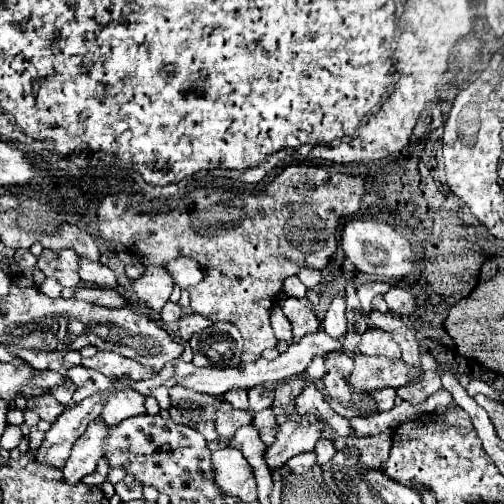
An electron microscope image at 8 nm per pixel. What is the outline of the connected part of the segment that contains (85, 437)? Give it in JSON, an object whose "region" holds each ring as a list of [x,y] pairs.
{"region":[[[96,418],[88,424],[86,432],[78,438],[68,462],[62,468],[64,480],[68,484],[78,484],[82,476],[92,474],[96,470],[96,464],[102,458],[102,444],[106,440],[108,430],[110,426],[102,424],[102,418]]]}

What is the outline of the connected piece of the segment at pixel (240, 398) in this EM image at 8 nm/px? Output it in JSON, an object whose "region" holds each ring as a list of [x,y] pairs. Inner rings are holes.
{"region":[[[232,388],[226,394],[222,394],[222,398],[228,400],[234,408],[246,408],[248,406],[248,402],[246,402],[246,390],[244,388]]]}

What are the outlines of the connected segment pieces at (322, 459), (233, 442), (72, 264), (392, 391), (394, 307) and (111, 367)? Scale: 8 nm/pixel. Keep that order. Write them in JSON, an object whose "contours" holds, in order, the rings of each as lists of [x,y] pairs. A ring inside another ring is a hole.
{"contours":[[[[320,440],[320,442],[316,444],[314,452],[316,452],[318,464],[322,466],[322,464],[326,464],[326,462],[330,462],[330,460],[334,458],[334,454],[336,454],[336,448],[332,446],[332,442],[330,442],[330,440]]],[[[242,426],[242,428],[238,428],[236,434],[230,438],[228,446],[238,448],[254,470],[262,470],[264,468],[264,460],[262,460],[264,444],[258,438],[258,430],[254,426]]],[[[44,250],[38,258],[38,268],[56,278],[62,286],[76,288],[80,284],[78,276],[78,254],[74,250]]],[[[382,388],[382,390],[372,390],[370,396],[378,402],[378,410],[390,410],[394,406],[396,398],[396,388]]],[[[394,286],[386,296],[384,296],[390,312],[394,314],[414,314],[418,310],[418,300],[416,296],[406,290],[406,288],[398,288]]],[[[98,350],[92,358],[84,358],[82,366],[90,370],[98,370],[108,378],[128,376],[130,380],[142,380],[142,378],[152,376],[152,368],[142,366],[136,360],[130,360],[126,356],[118,356],[116,352],[106,352],[106,350]]]]}

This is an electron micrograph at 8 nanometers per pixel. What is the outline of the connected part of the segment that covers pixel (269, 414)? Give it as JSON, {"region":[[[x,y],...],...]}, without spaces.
{"region":[[[266,408],[266,410],[262,410],[262,412],[256,412],[252,422],[254,422],[254,426],[256,426],[256,428],[272,426],[272,424],[274,424],[274,412],[272,412],[272,408]]]}

